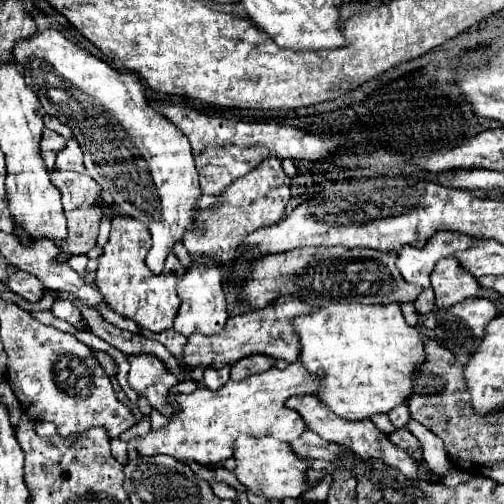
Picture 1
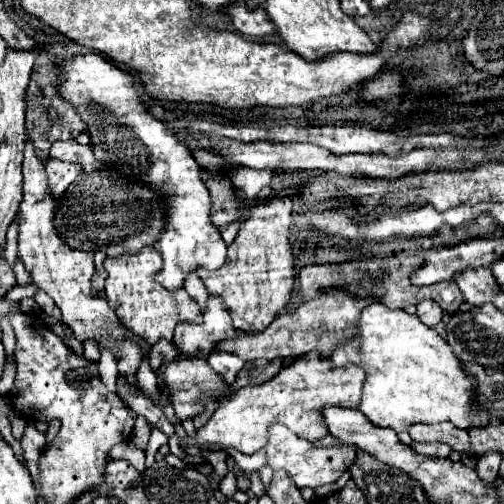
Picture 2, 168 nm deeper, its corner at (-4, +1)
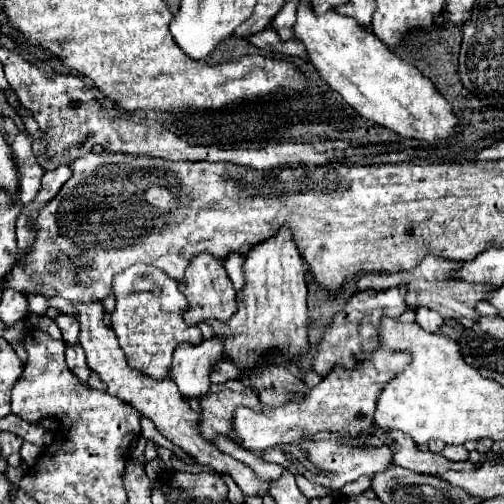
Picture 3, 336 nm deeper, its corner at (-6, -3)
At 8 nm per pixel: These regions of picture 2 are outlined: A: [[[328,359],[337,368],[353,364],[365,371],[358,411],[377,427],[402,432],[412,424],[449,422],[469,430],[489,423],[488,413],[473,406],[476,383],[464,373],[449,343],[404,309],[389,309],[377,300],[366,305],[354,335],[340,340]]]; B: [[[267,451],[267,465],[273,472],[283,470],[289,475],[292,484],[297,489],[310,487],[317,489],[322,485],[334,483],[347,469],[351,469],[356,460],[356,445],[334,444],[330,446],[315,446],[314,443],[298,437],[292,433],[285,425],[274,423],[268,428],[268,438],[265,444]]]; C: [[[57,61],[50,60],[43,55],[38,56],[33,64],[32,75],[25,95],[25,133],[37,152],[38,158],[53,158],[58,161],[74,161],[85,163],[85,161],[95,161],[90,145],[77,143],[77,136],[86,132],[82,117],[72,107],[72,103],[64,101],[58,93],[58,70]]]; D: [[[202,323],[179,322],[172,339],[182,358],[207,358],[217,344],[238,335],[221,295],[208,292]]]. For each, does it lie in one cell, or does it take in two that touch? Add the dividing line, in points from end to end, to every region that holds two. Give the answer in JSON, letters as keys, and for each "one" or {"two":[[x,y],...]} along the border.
{"A":"one","B":"one","C":{"two":[[75,139],[57,139],[54,141],[49,148],[48,154],[50,157]]},"D":"one"}

